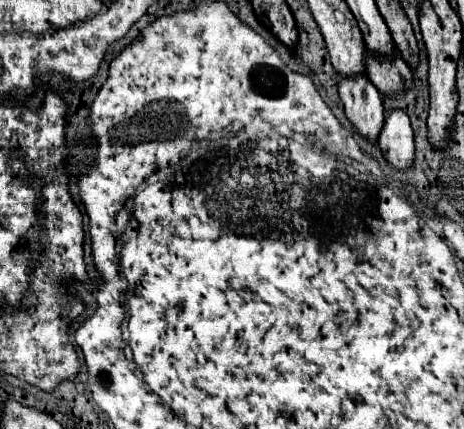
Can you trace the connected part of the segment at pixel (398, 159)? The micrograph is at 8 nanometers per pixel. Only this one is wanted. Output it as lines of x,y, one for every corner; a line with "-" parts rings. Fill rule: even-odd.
395,109
391,111
391,115
385,117
385,127
379,135
379,147
393,169
405,171
413,165
415,159
413,129
409,117
401,109

